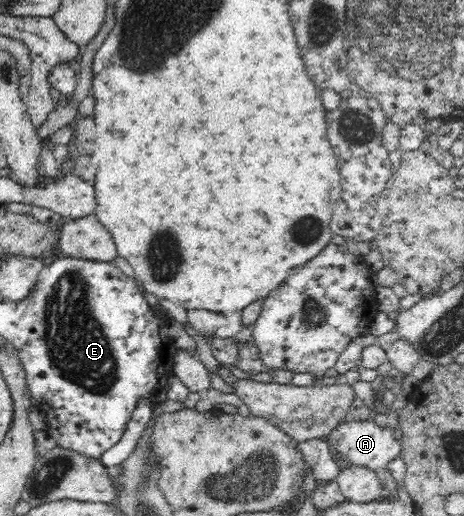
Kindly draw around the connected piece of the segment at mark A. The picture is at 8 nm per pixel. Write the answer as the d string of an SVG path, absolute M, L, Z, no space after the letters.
M352 419L340 424L331 431L326 442L329 446L335 447L340 455L348 460L349 465L366 466L380 473L390 461L394 461L402 453L401 439L394 436L394 430L389 426L380 426L370 419Z

